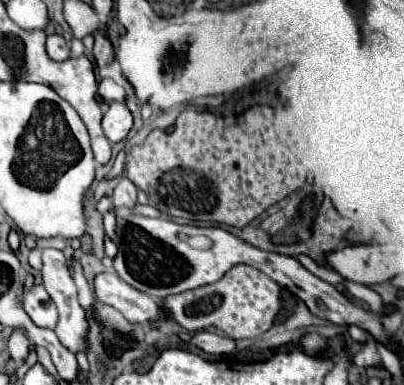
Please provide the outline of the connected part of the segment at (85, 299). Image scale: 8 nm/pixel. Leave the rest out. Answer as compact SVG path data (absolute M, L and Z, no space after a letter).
M72 261L74 265L74 283L78 287L78 303L82 305L82 309L90 309L92 307L92 293L90 293L90 287L88 287L88 281L84 279L82 275L82 267L78 261Z

